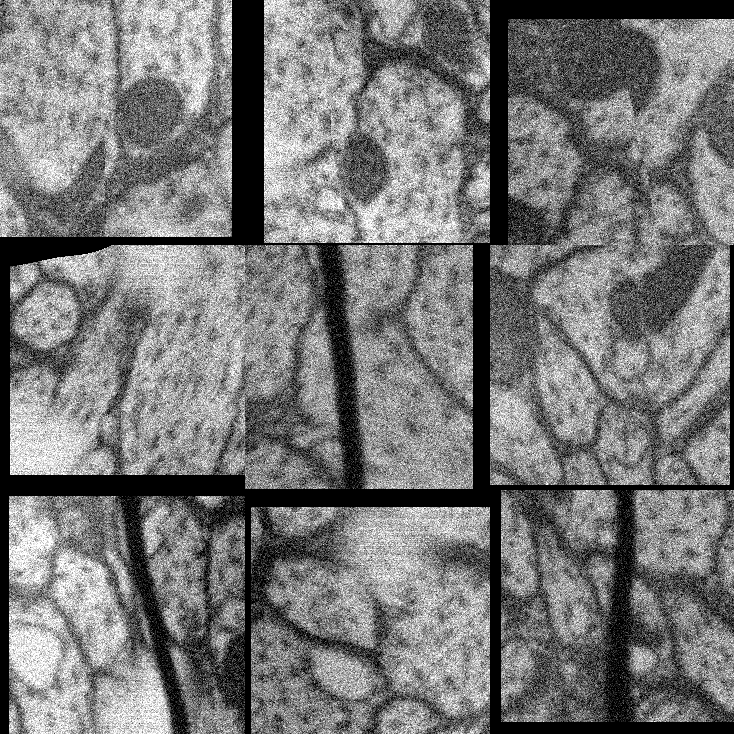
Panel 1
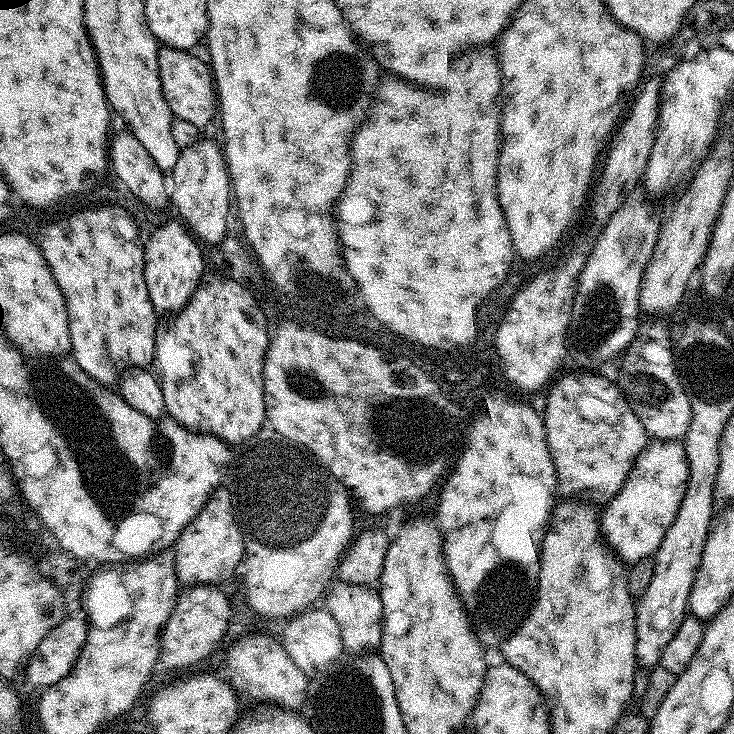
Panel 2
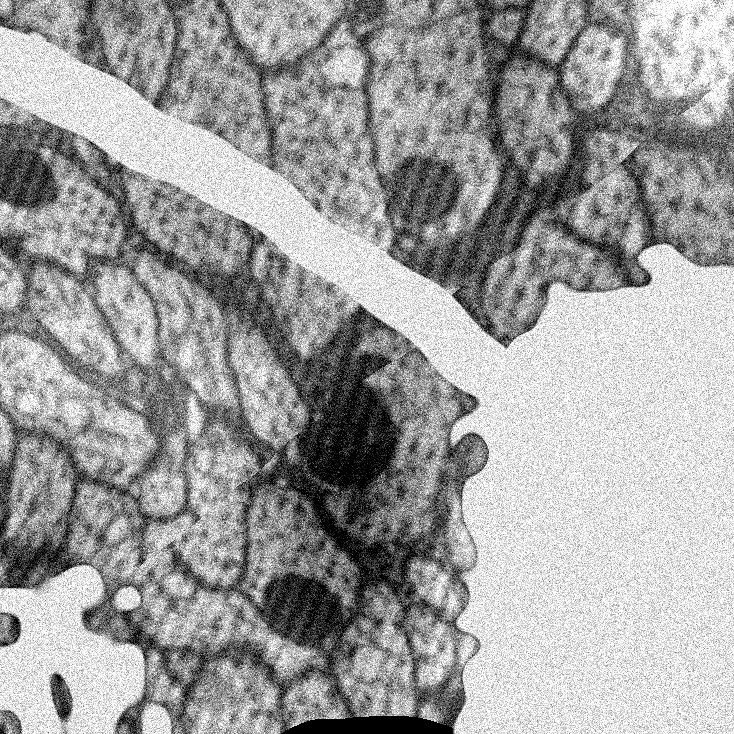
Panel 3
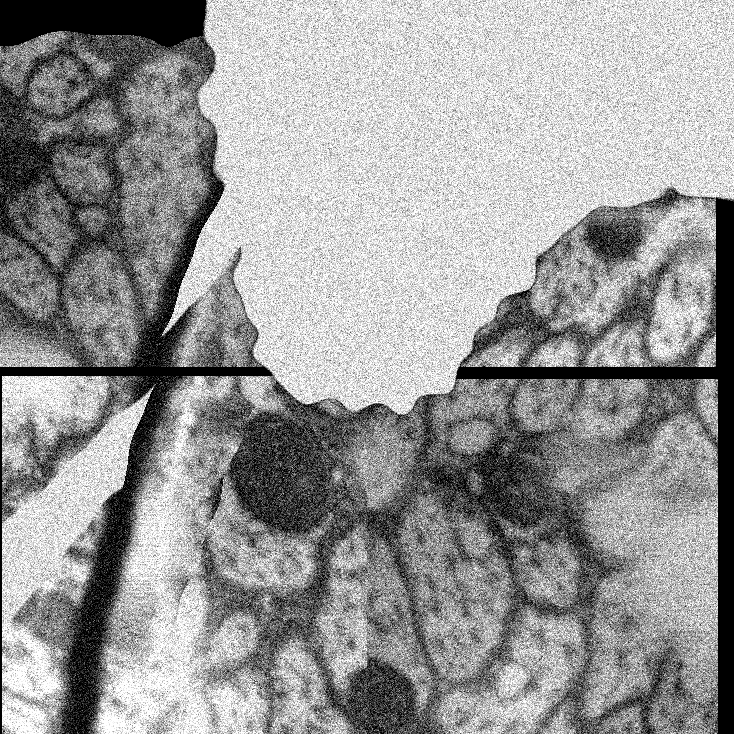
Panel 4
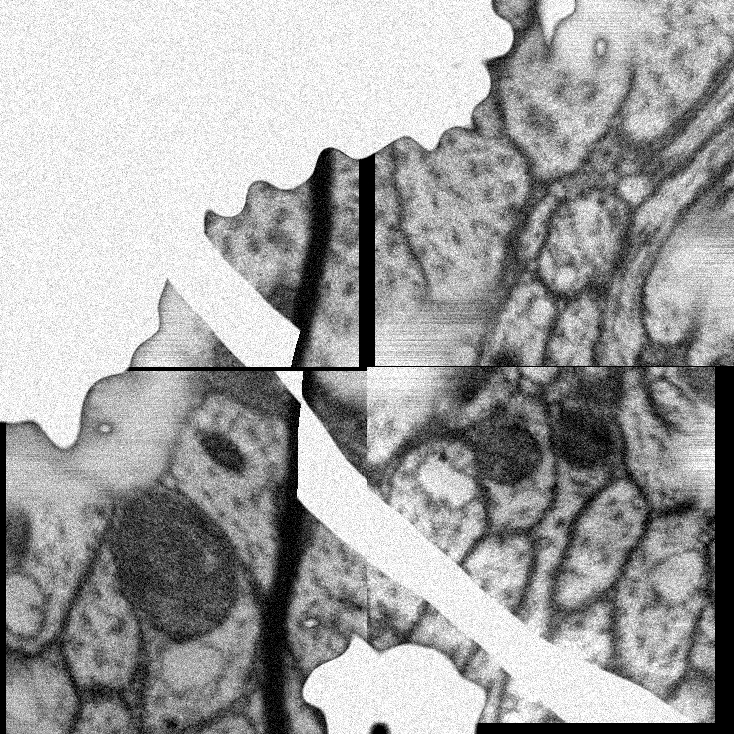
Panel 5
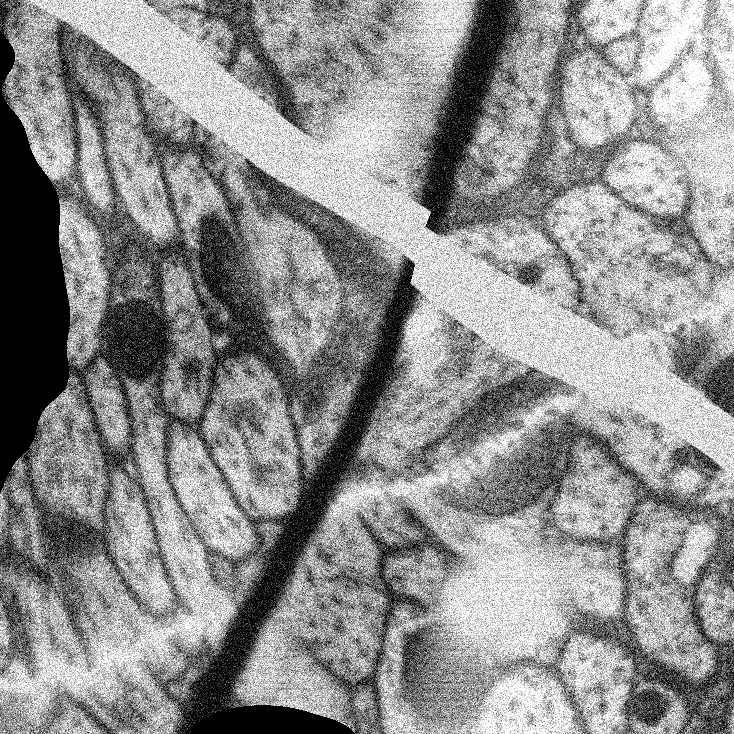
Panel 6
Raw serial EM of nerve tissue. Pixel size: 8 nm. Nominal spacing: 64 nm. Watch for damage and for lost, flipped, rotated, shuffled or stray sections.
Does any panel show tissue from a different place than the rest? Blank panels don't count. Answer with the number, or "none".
none

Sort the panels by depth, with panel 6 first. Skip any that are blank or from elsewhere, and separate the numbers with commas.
6, 2, 5, 1, 4, 3

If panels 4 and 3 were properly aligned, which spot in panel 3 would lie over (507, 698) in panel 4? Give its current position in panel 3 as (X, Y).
(180, 600)

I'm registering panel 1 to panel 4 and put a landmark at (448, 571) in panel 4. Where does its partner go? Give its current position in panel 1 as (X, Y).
(173, 564)

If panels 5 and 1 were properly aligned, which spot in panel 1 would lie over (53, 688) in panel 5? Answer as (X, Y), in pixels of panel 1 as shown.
(611, 430)

